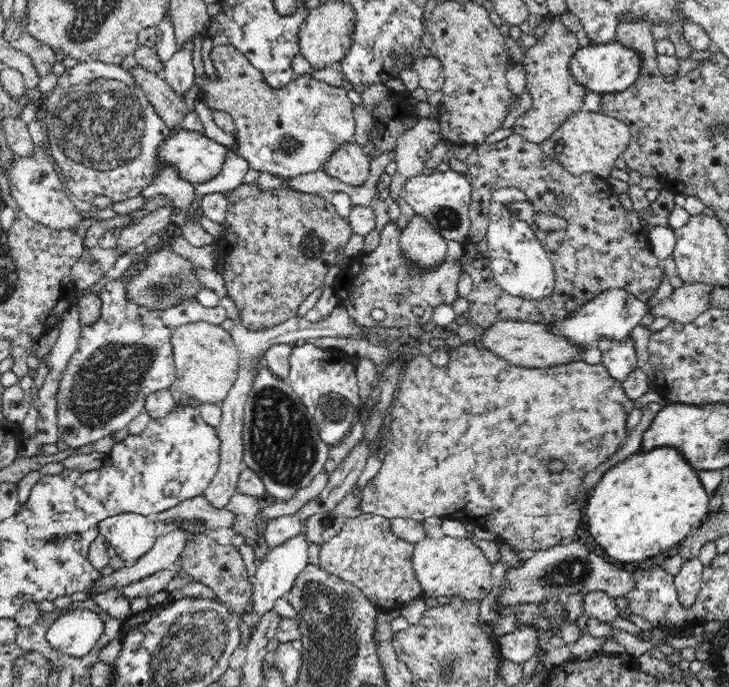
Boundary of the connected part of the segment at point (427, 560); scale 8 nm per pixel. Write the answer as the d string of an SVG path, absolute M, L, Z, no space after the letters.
M426 538L415 544L411 556L413 571L424 590L424 598L441 596L460 596L478 604L492 591L492 563L484 557L482 549L468 538Z

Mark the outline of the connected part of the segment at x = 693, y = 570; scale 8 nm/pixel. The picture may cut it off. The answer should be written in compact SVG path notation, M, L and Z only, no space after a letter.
M698 557L685 560L673 583L677 591L677 598L683 608L692 608L698 600L701 584L703 582L703 570L705 566Z

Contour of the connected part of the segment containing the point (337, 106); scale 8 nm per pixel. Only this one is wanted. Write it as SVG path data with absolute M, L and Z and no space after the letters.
M216 46L211 51L211 60L216 69L216 79L194 76L194 84L199 88L199 98L206 102L210 111L222 111L232 116L235 121L237 152L248 161L248 166L258 172L268 172L281 180L291 179L301 174L310 174L321 170L328 156L344 142L355 135L354 103L348 99L342 88L337 88L324 81L318 81L308 75L296 76L286 86L272 89L258 69L232 46Z

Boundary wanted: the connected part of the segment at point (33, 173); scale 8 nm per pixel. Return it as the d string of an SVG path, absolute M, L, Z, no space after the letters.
M34 148L34 152L31 157L13 155L13 161L8 169L9 181L11 182L11 195L22 209L22 212L40 225L57 231L74 230L80 225L79 222L82 220L84 214L77 210L76 206L66 197L61 183L60 171L56 168L54 162L50 161L50 159L46 157L46 154L40 151L40 149Z

